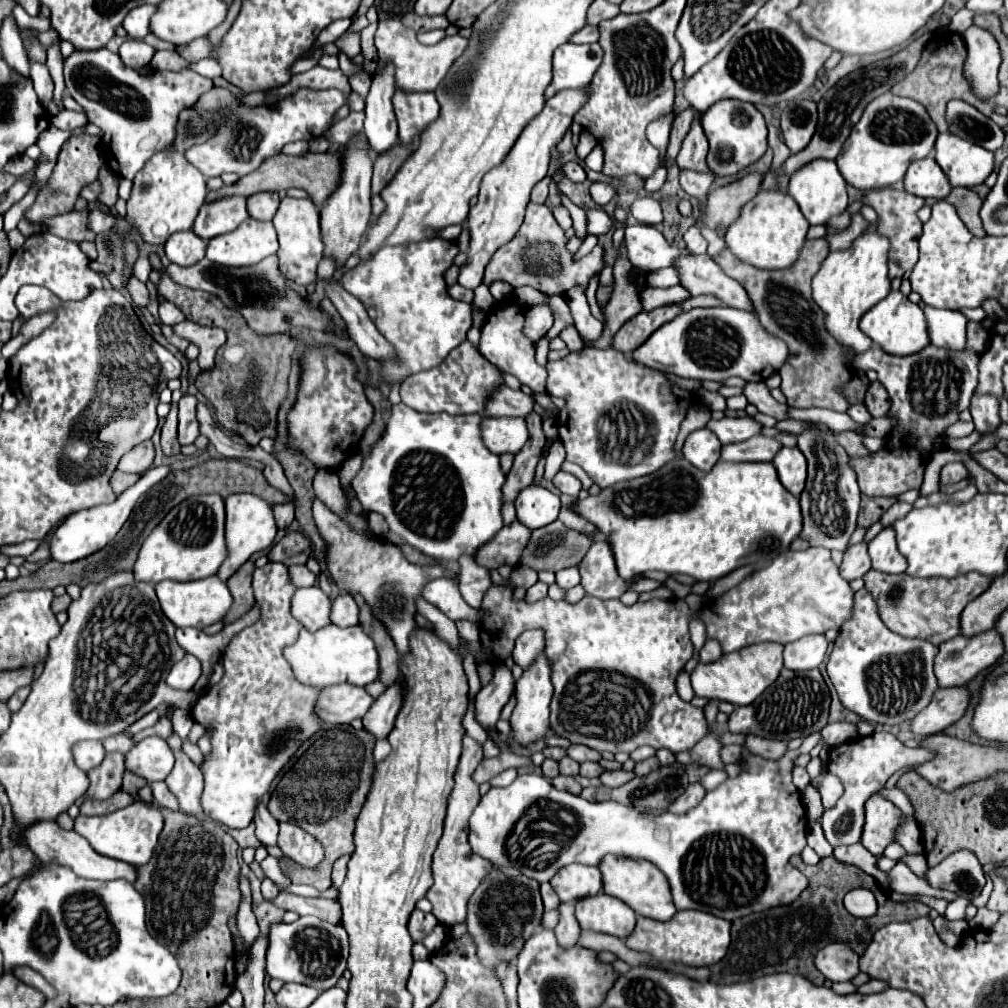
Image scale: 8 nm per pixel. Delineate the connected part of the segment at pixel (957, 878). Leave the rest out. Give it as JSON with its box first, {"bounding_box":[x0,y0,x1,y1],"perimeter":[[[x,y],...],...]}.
{"bounding_box":[925,850,985,898],"perimeter":[[[955,850],[943,862],[929,868],[925,878],[935,888],[959,892],[963,898],[975,898],[985,886],[985,872],[971,850]]]}

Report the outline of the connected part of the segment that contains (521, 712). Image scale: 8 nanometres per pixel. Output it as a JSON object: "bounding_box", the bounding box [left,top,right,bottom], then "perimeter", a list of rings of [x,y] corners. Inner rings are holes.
{"bounding_box":[511,650,553,744],"perimeter":[[[545,650],[539,652],[539,656],[535,658],[535,662],[521,674],[521,678],[517,680],[515,686],[515,698],[517,698],[517,706],[513,710],[511,716],[511,728],[513,728],[513,736],[519,744],[529,744],[535,740],[541,740],[547,730],[549,730],[549,702],[551,702],[551,694],[553,694],[553,684],[551,684],[551,660],[547,658]]]}

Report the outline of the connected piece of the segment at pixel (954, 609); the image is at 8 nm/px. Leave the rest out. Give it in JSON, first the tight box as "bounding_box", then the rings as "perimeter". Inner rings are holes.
{"bounding_box":[863,570,993,644],"perimeter":[[[877,570],[867,572],[867,576],[863,576],[865,580],[865,588],[873,594],[877,606],[879,606],[879,614],[883,618],[883,622],[895,630],[897,634],[903,636],[913,636],[913,638],[925,638],[933,644],[941,644],[945,640],[951,640],[959,634],[959,616],[963,612],[963,608],[975,600],[979,594],[983,594],[989,584],[993,582],[991,578],[983,578],[983,574],[963,574],[959,578],[953,580],[945,580],[945,578],[911,578],[907,574],[883,574]],[[931,618],[941,618],[937,622],[945,622],[945,630],[943,632],[933,632],[931,628]]]}

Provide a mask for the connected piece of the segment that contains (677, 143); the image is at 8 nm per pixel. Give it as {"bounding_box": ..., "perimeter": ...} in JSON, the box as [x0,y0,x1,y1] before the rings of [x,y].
{"bounding_box":[665,108,693,166],"perimeter":[[[687,108],[685,112],[677,114],[675,120],[673,120],[673,128],[671,128],[671,136],[669,136],[669,146],[667,146],[667,152],[665,152],[665,166],[673,166],[675,160],[677,160],[677,154],[681,150],[681,144],[683,144],[683,138],[687,136],[689,132],[689,126],[691,126],[691,118],[693,118],[693,110]]]}

